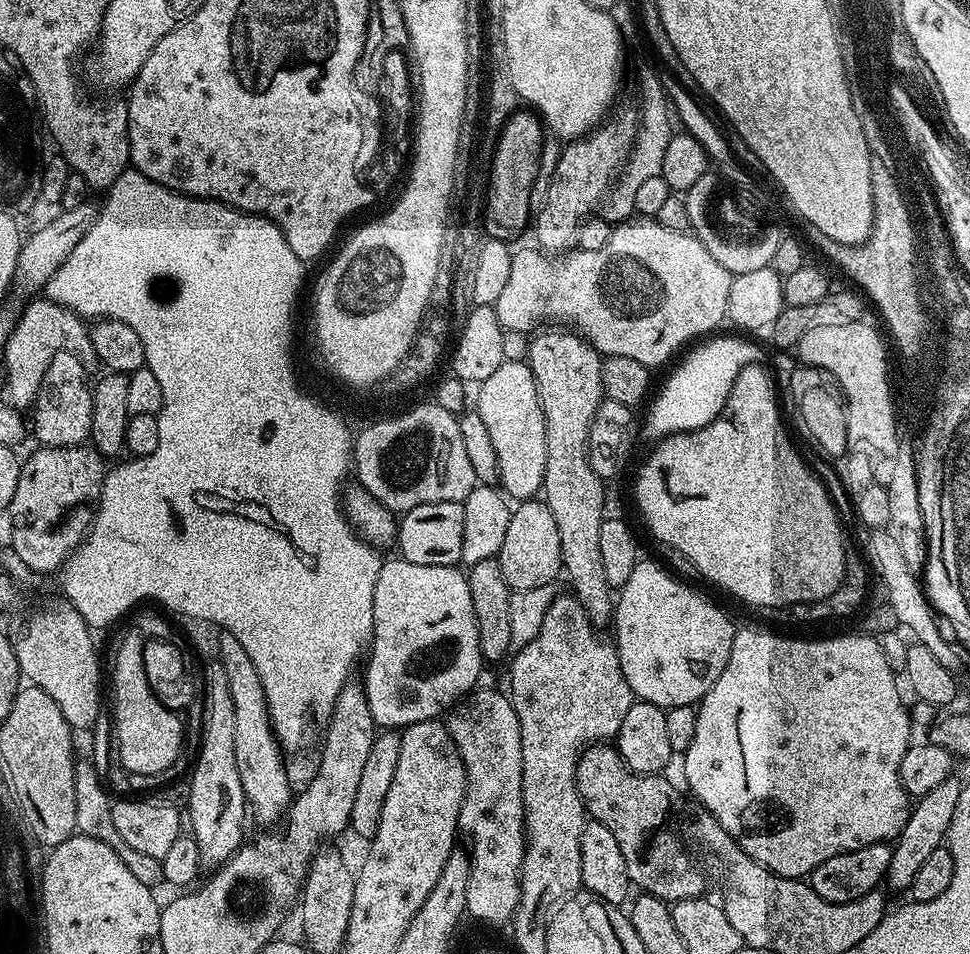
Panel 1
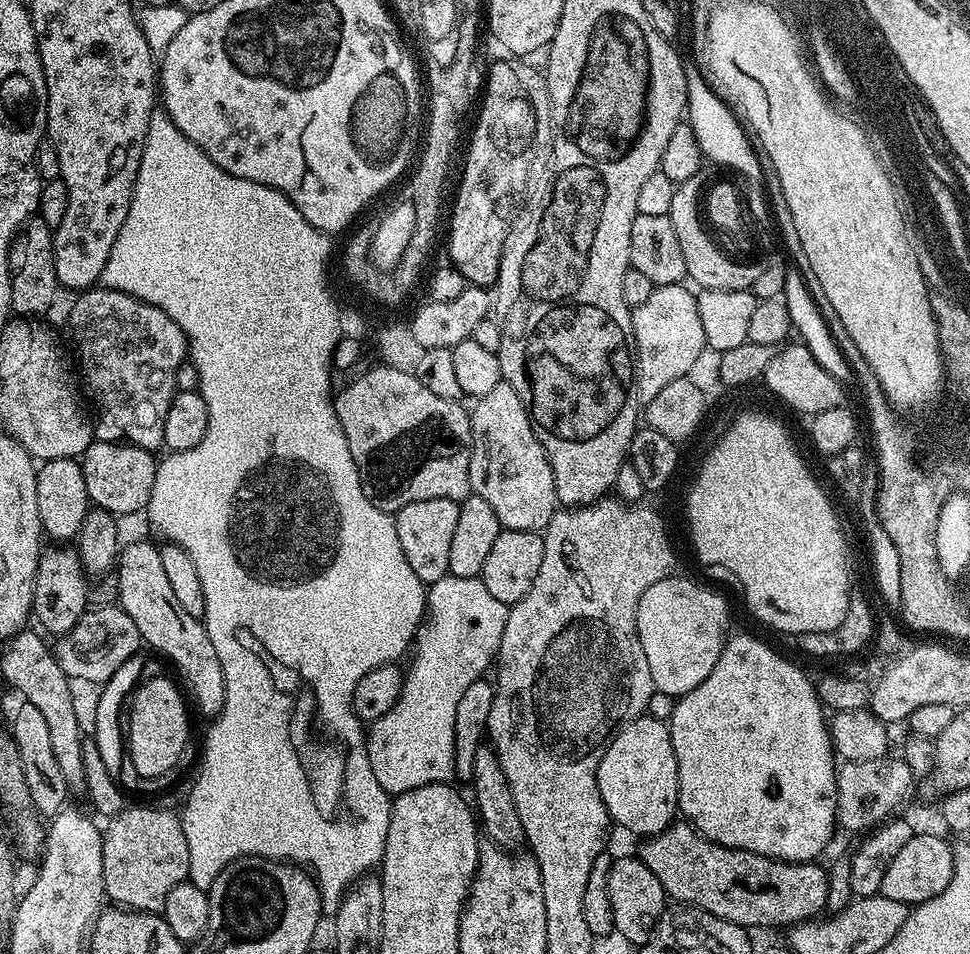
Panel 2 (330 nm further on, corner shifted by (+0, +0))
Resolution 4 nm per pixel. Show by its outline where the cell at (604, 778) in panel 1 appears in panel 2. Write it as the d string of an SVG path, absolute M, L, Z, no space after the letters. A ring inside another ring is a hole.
M673 822L657 836L647 837L638 849L641 862L650 866L654 878L662 882L665 897L674 899L684 906L705 908L723 920L734 922L740 928L752 926L768 927L773 930L787 929L817 919L827 909L829 869L820 862L801 862L795 864L789 860L775 860L762 854L747 852L741 848L727 848L708 840L687 822Z

